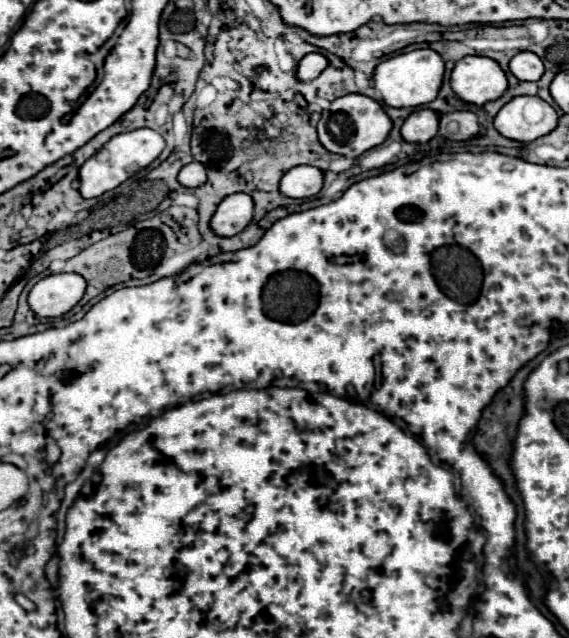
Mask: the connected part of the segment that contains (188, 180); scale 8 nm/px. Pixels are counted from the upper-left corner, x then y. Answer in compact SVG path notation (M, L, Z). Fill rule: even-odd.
M191 162L181 168L179 172L179 182L187 188L197 188L207 180L205 176L205 166L201 162Z

